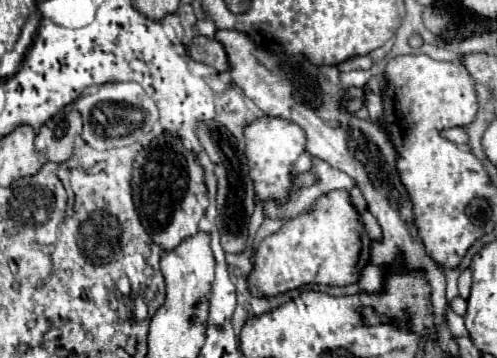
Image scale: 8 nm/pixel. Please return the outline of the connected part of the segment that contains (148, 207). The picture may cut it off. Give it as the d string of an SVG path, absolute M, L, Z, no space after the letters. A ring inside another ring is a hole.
M163 134L145 152L167 154L139 154L133 170L133 202L139 212L141 224L151 240L163 250L173 250L181 240L197 234L197 224L207 210L207 192L203 184L203 168L193 152L189 152L179 138Z

